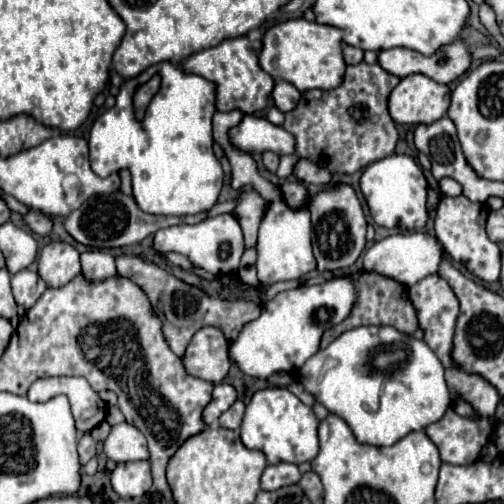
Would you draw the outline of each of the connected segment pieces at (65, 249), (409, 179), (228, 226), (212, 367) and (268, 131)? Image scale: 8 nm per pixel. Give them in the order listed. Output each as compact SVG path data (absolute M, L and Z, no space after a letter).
M50 242L40 250L38 274L50 288L68 284L80 270L80 254L72 244Z
M392 154L368 164L360 178L360 190L378 226L400 230L422 230L428 222L428 180L422 168L404 154Z
M218 214L214 218L206 218L198 224L182 224L182 226L170 226L162 228L154 236L154 248L158 252L178 252L192 260L194 266L200 266L216 276L236 274L240 266L240 258L244 254L244 240L238 220L232 214Z
M216 326L200 328L188 344L182 362L192 376L220 384L232 366L228 356L228 340L222 330Z
M246 114L244 120L230 130L232 142L240 150L248 152L266 152L272 150L278 156L296 152L296 138L282 126L270 124L266 118L256 118Z

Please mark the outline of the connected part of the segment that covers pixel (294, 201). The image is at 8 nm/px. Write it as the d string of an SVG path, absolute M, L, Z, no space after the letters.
M284 182L280 186L280 190L284 194L286 204L292 206L292 208L300 208L300 206L306 206L308 204L308 198L310 196L308 196L306 188L302 184L298 184L298 182Z

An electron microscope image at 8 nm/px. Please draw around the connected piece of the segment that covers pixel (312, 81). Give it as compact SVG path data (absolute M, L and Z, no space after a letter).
M292 18L270 26L262 36L262 50L258 52L260 68L274 80L286 80L300 92L322 88L330 90L342 82L346 64L342 58L342 32L334 26Z

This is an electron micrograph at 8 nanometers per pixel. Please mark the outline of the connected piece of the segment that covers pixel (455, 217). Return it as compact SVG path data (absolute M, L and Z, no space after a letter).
M464 194L456 198L442 196L438 202L434 226L436 226L438 242L452 256L454 262L464 264L464 268L468 268L474 276L478 276L484 282L496 282L500 278L500 246L486 236L484 230L486 212L488 208L484 204L470 202Z

